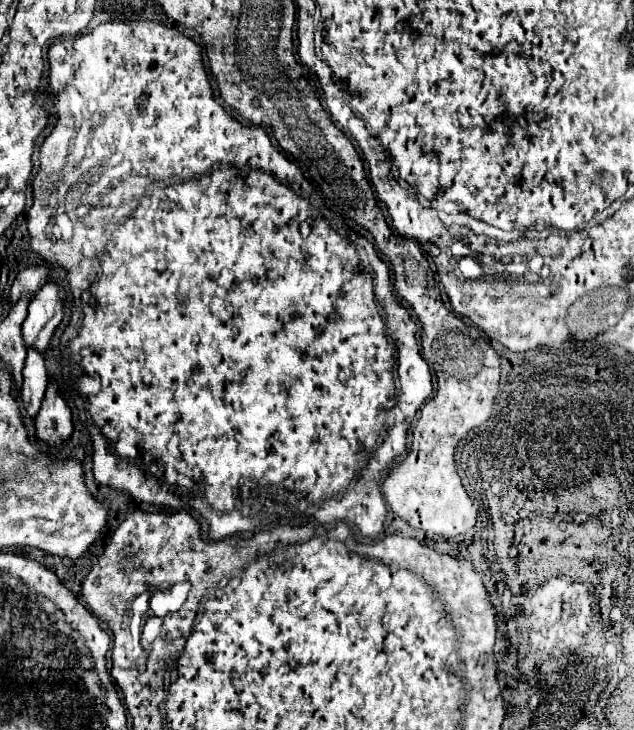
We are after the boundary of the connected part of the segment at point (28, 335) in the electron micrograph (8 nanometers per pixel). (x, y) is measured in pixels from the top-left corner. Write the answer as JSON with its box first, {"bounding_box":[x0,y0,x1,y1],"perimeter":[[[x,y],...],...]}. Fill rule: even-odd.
{"bounding_box":[23,282,65,350],"perimeter":[[[47,282],[31,300],[27,320],[23,322],[23,338],[27,346],[45,350],[57,326],[65,318],[65,286],[57,282]]]}

